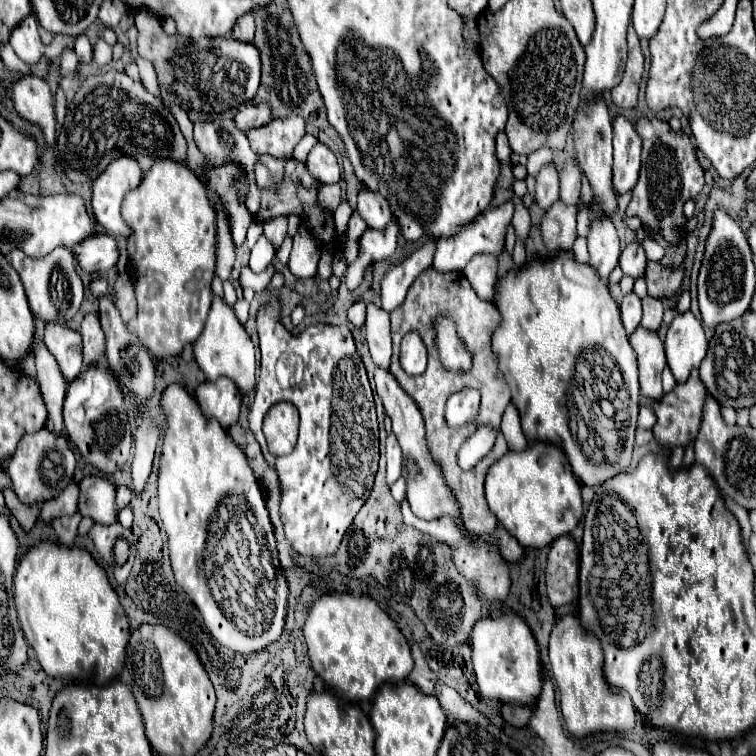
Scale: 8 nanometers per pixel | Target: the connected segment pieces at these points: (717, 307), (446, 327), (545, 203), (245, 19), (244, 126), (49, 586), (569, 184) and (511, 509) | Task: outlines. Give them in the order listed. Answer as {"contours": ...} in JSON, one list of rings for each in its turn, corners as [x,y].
{"contours":[[[[717,207],[713,211],[713,225],[705,243],[697,291],[703,323],[707,327],[717,327],[719,323],[731,323],[743,317],[745,311],[749,309],[751,297],[755,295],[755,267],[751,261],[751,247],[747,243],[743,229],[723,207]]],[[[451,321],[439,325],[437,343],[439,343],[441,363],[447,369],[467,369],[471,365],[471,357],[467,355],[467,351],[463,351],[463,345],[459,343],[455,327],[451,325]]],[[[549,163],[541,167],[537,175],[537,189],[535,189],[535,201],[541,209],[547,211],[551,203],[559,199],[559,167],[555,163]]],[[[245,13],[243,17],[237,19],[231,37],[239,39],[239,41],[253,41],[253,33],[255,33],[255,21],[253,21],[253,13]]],[[[259,103],[259,105],[247,105],[243,107],[237,115],[235,115],[235,125],[241,131],[249,131],[255,127],[261,127],[269,123],[269,105],[267,103]]],[[[51,541],[37,543],[21,557],[13,589],[15,607],[25,639],[35,649],[37,659],[49,677],[69,677],[73,681],[85,683],[107,683],[121,673],[129,639],[129,621],[115,589],[109,583],[107,573],[99,567],[89,551]]],[[[569,159],[561,167],[561,201],[567,205],[579,205],[579,191],[581,191],[581,173],[575,159]]],[[[533,443],[521,453],[509,451],[507,455],[503,455],[503,459],[495,461],[485,477],[485,499],[501,527],[505,527],[519,541],[521,547],[549,547],[557,537],[571,533],[583,519],[581,483],[573,475],[565,453],[557,445],[549,443]]]]}

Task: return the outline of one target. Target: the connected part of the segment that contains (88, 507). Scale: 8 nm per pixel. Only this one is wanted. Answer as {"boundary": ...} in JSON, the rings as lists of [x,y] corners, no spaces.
{"boundary":[[[85,477],[79,483],[79,513],[91,517],[95,523],[111,525],[117,523],[117,505],[115,505],[115,485],[105,477]]]}

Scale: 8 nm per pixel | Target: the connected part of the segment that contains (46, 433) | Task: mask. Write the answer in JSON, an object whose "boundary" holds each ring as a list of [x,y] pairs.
{"boundary":[[[43,429],[43,431],[37,431],[35,435],[31,435],[31,433],[23,435],[15,455],[9,461],[7,473],[13,481],[13,491],[17,493],[21,503],[39,503],[41,505],[47,499],[53,499],[55,495],[65,491],[65,487],[73,481],[75,465],[77,465],[77,461],[75,461],[75,455],[73,455],[67,439],[63,435],[51,433],[49,429]]]}

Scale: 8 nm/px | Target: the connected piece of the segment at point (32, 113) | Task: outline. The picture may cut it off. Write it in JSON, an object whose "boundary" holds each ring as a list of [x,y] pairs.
{"boundary":[[[15,79],[9,87],[11,101],[19,115],[43,129],[45,145],[55,143],[53,95],[43,79]]]}

